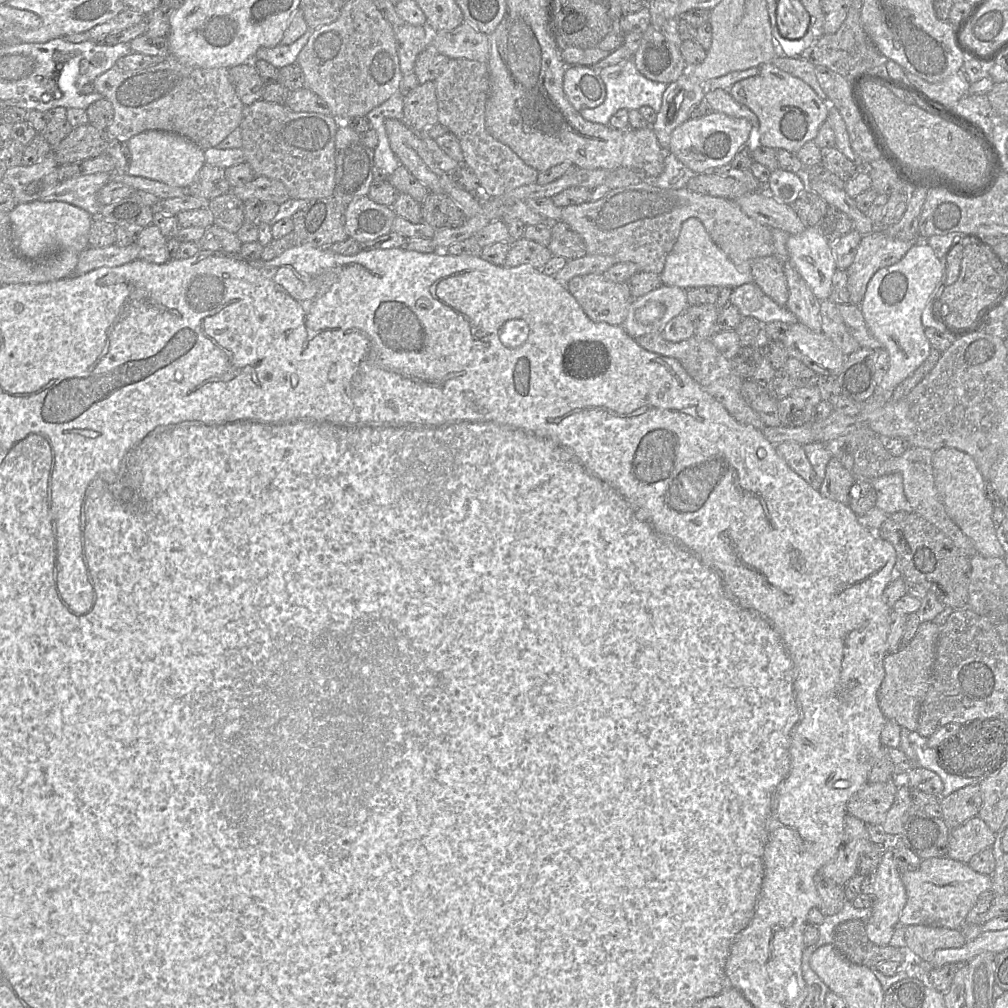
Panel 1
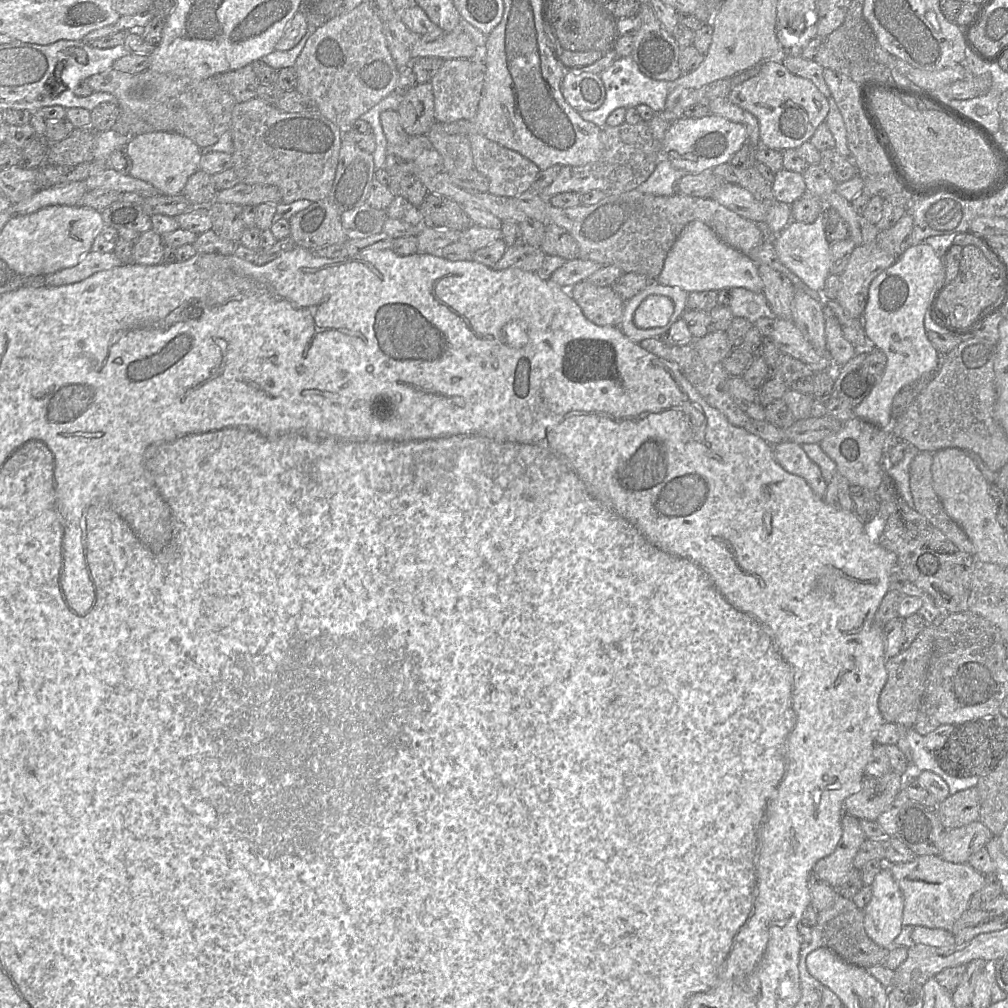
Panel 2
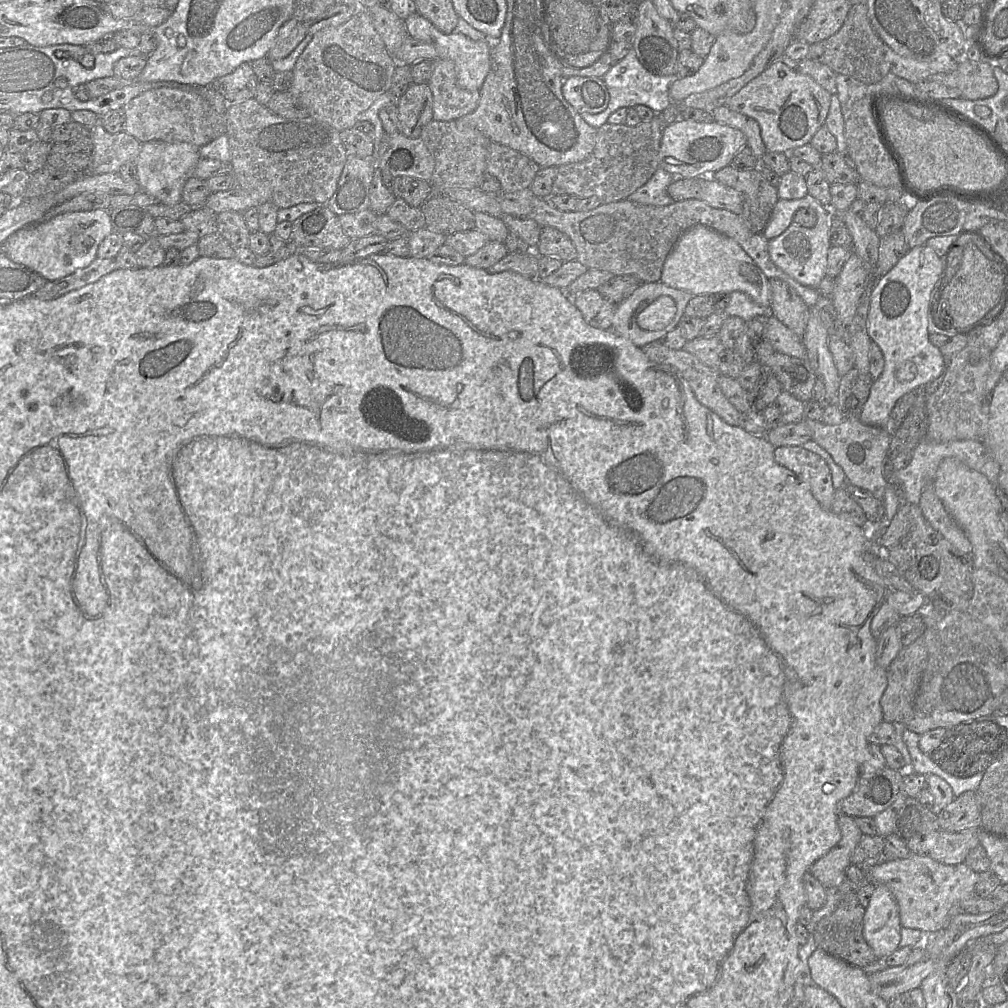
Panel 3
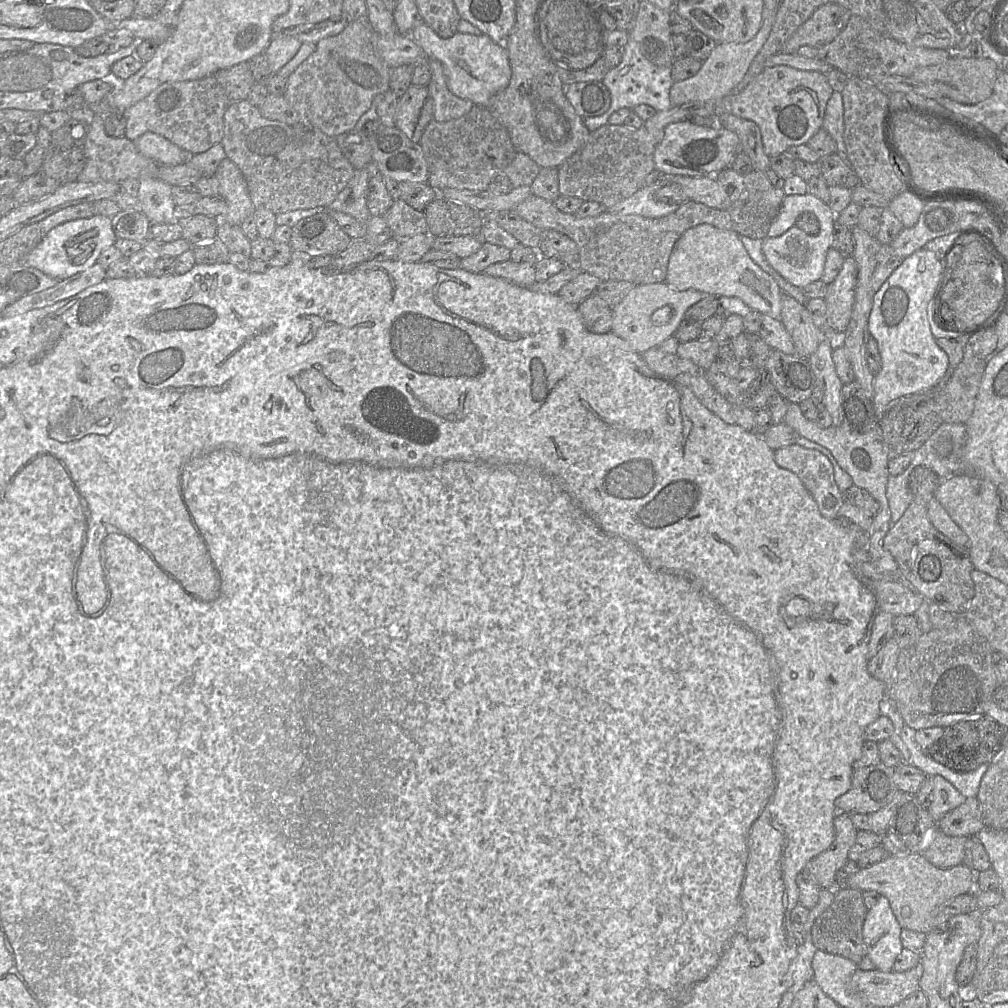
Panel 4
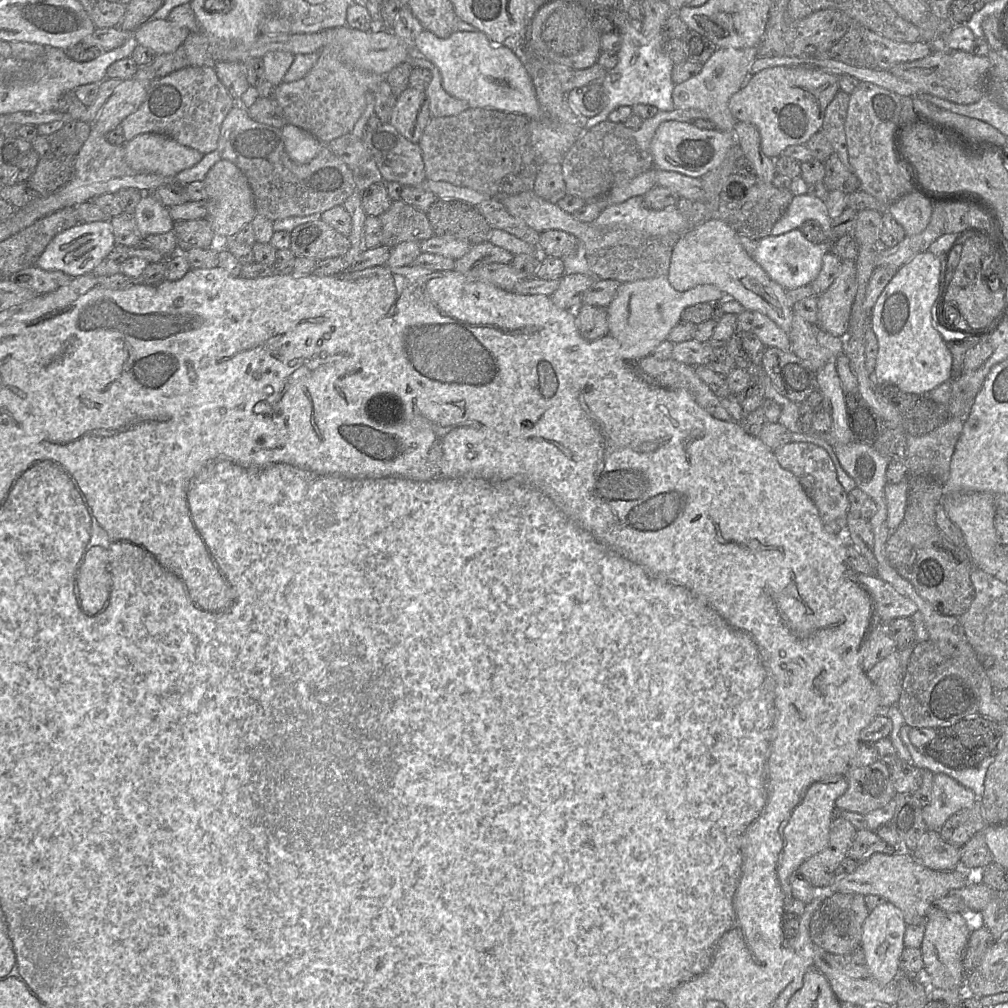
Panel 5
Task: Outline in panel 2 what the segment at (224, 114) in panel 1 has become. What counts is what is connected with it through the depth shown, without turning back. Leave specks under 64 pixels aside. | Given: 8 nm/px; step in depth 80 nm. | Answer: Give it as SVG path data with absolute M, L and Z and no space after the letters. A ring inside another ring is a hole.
M109 68L87 79L94 92L107 92L115 96L119 116L112 130L121 135L134 137L139 134L163 131L175 132L190 138L201 149L215 144L230 129L234 97L218 84L217 77L195 79L188 76L163 74L146 69L139 73L125 73Z

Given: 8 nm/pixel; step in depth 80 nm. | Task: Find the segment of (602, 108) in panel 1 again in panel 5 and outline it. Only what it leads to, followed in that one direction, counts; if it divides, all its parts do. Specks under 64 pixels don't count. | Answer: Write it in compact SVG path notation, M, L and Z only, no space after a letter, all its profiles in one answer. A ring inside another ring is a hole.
M630 21L621 32L608 32L608 33L619 33L621 35L621 47L617 51L618 55L618 63L616 66L607 71L607 74L602 82L602 86L604 87L606 94L608 96L608 103L605 108L596 116L583 119L584 120L584 128L590 129L597 124L606 121L608 115L619 106L632 106L637 104L645 104L655 106L659 111L672 111L675 109L672 99L672 92L675 84L672 81L672 69L674 64L670 57L663 49L654 48L644 37L644 35L639 30L639 26L636 23ZM613 74L620 74L620 78L618 80L612 80Z

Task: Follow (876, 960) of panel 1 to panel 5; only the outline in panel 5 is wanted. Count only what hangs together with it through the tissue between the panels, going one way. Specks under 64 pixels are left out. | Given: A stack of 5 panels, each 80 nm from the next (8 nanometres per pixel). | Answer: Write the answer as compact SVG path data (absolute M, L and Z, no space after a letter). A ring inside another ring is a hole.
M827 892L827 895L811 917L809 925L811 940L827 953L850 956L857 947L861 946L863 926L869 913L863 895Z

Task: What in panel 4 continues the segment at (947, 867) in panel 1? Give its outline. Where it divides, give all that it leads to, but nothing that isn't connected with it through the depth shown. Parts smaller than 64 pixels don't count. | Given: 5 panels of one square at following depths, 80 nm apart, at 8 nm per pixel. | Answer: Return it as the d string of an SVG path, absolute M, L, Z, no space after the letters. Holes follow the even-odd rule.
M921 852L889 855L872 866L861 868L846 882L846 886L861 892L876 891L885 896L902 929L925 934L937 928L936 910L951 899L976 891L976 873L965 864L942 869L931 864Z

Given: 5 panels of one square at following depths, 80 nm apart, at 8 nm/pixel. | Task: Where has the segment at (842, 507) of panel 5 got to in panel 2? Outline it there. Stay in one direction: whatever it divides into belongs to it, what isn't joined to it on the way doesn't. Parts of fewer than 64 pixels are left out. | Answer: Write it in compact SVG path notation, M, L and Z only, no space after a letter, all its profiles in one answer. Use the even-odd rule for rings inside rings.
M784 441L773 446L773 453L776 461L787 472L805 479L813 492L824 498L827 483L819 466L808 457L800 444Z

